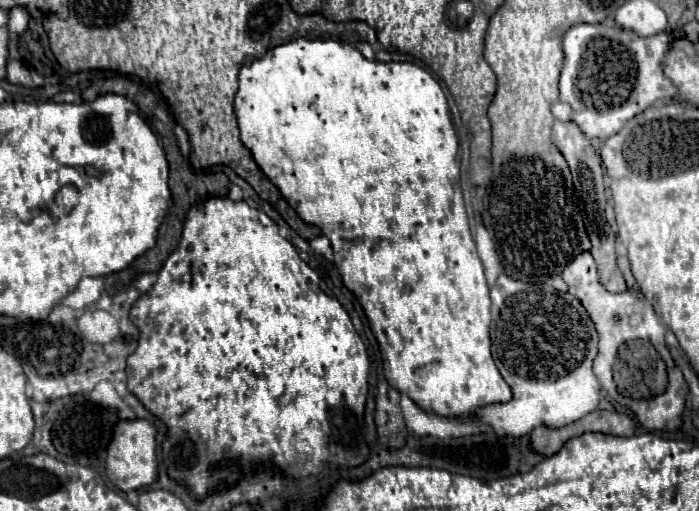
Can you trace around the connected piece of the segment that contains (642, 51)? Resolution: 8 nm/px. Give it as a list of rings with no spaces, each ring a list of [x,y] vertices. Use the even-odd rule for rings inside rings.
[[[576,24],[564,34],[564,68],[560,76],[560,100],[568,102],[574,110],[572,120],[580,126],[580,130],[588,138],[606,140],[620,132],[620,128],[654,102],[672,100],[676,88],[672,80],[664,76],[664,56],[672,38],[668,34],[656,34],[648,38],[640,38],[630,30],[620,26],[604,26],[604,24]]]

